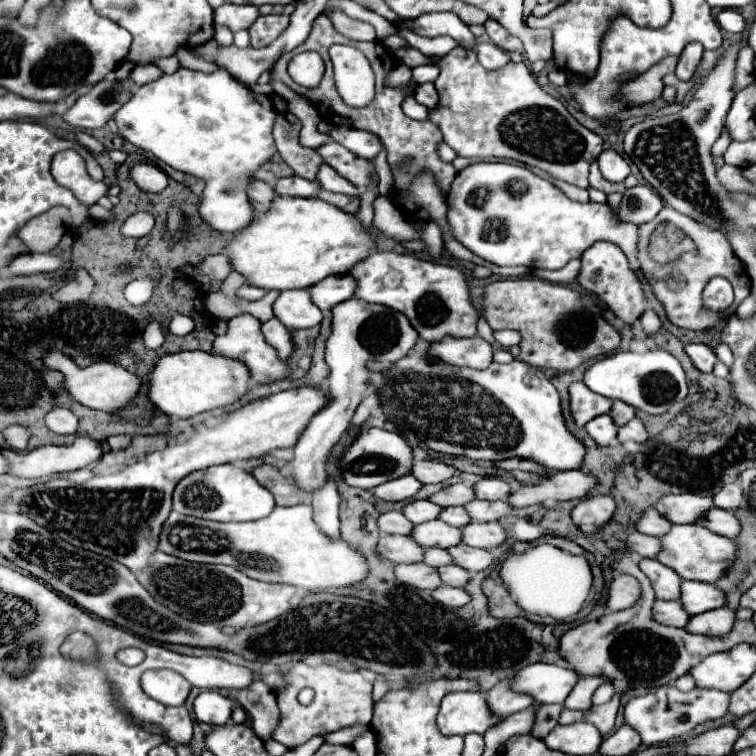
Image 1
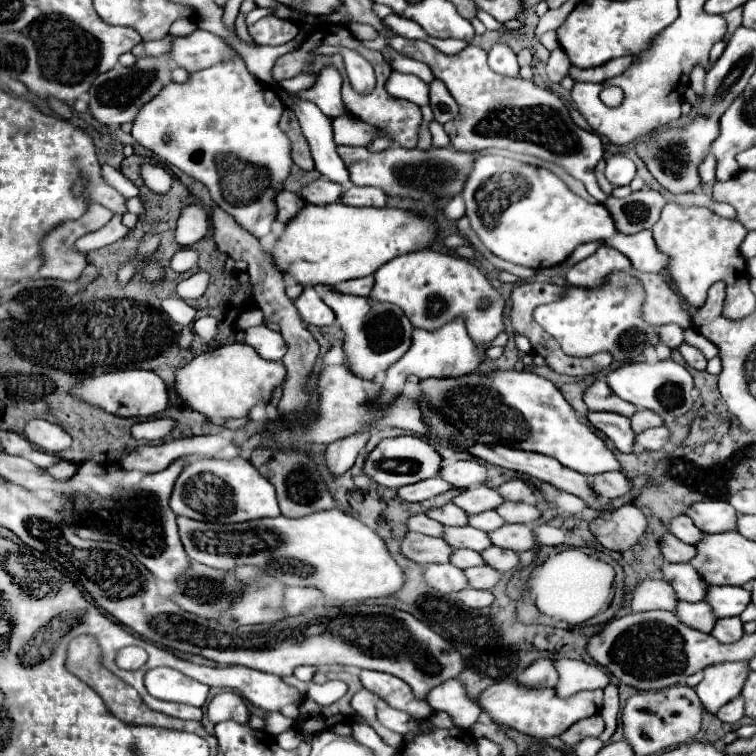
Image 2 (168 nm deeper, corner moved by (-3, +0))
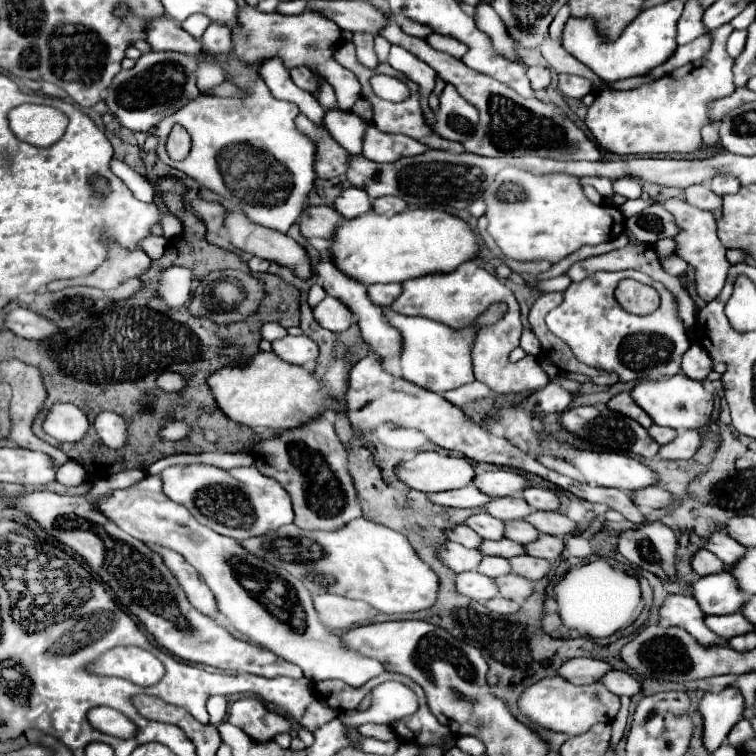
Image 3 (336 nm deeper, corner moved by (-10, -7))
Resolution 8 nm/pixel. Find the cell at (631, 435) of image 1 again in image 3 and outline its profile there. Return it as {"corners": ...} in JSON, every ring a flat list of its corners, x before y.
{"corners":[[680,431,672,443,660,447,658,457,662,457,662,459,692,459,694,453,700,449,700,445,702,445,700,431]]}

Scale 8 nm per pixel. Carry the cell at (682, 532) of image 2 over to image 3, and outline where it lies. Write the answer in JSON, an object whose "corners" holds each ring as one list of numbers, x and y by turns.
{"corners":[[722,531,712,533,710,541,706,543,706,549,720,557,726,567,734,567,734,563,738,563,738,559,742,559,742,555,746,553,746,547,742,547,738,541,734,541,728,533]]}

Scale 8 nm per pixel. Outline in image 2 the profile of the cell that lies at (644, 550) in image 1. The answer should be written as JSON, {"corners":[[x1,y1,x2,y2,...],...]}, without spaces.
{"corners":[[667,534,659,540,659,550,667,562,687,562,695,556,695,548,691,544,681,542,679,538]]}

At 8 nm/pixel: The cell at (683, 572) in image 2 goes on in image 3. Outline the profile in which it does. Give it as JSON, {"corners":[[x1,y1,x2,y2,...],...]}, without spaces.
{"corners":[[728,571,700,577,692,583,692,589,694,599,700,603,702,611,706,611,706,615,740,613,748,599,748,595,744,595,744,591]]}

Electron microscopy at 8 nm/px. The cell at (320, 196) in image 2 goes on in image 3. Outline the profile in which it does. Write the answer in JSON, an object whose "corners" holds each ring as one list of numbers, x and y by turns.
{"corners":[[350,187,336,199,334,209,340,211,344,219,354,219,354,217,360,217,360,215,372,211,372,201,366,195,366,191,358,189,358,187]]}

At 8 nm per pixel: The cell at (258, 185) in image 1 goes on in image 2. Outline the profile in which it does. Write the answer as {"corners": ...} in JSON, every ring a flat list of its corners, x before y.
{"corners":[[281,190,275,202,277,202,277,220,281,222,287,222,289,218,293,218,299,212,299,208,303,208,305,204,299,194,293,194,287,190]]}

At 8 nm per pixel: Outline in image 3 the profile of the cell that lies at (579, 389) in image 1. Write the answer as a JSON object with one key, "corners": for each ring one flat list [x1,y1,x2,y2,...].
{"corners":[[620,393,620,395,612,397,612,399,608,401,608,407,614,409,614,411,618,411,618,413,622,411,622,415,628,415,628,417,636,419,636,421,638,421,642,427,646,427,646,429,654,425,654,421,650,419,650,415,646,415,646,411,642,411,642,407,638,407,628,393]]}

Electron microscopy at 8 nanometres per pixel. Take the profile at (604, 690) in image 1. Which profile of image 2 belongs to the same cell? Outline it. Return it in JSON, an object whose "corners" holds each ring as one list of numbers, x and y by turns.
{"corners":[[609,684,605,688,605,694,603,694,603,708,599,712,607,724,607,728,603,730,603,734,599,736,601,742,609,742,609,738,613,736,615,732,615,726,617,726,617,714,619,714,619,698,617,698,617,686]]}

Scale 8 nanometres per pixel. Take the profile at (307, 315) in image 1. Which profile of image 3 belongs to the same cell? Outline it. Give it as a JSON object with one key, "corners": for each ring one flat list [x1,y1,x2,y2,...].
{"corners":[[326,295,326,299,314,307,314,317,324,329,330,331,346,331,354,321,354,313,342,301,330,295]]}

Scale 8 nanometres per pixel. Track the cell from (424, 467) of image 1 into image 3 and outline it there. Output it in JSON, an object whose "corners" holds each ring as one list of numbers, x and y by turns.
{"corners":[[504,469,490,471,490,473,478,473,472,483,490,497,508,497,514,493,522,493,528,487,526,477,514,471,504,471]]}

